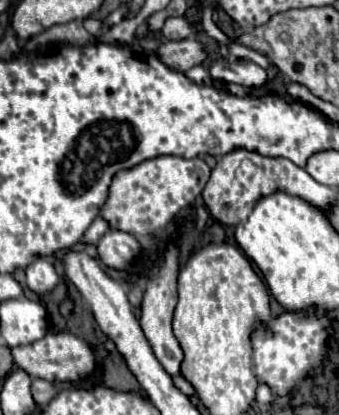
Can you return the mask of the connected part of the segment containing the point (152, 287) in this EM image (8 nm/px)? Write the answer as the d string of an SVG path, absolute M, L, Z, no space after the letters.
M169 247L165 253L165 267L159 271L159 275L151 277L151 281L147 283L147 291L143 297L143 305L141 305L141 329L157 357L157 361L163 365L163 369L171 375L171 377L179 377L181 375L181 363L183 363L183 351L181 345L177 341L177 337L173 335L171 329L171 317L173 317L173 309L177 305L177 249Z

